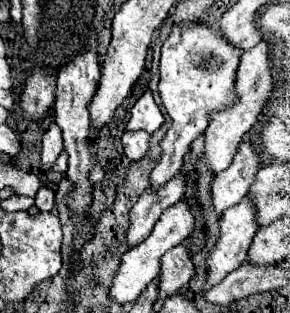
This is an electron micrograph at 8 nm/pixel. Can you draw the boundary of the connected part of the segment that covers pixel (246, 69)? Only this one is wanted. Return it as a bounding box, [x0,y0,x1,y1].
[204,41,272,173]

